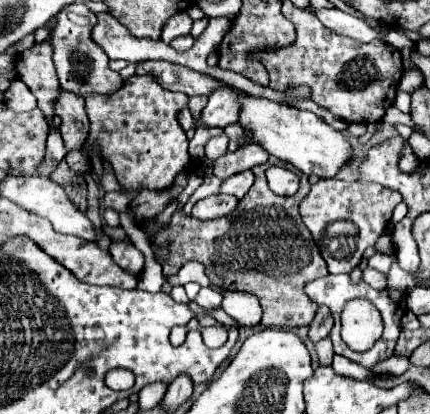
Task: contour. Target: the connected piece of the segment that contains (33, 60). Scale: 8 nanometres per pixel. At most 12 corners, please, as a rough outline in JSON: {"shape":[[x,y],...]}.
{"shape":[[50,41],[18,55],[18,77],[52,125],[60,85]]}

